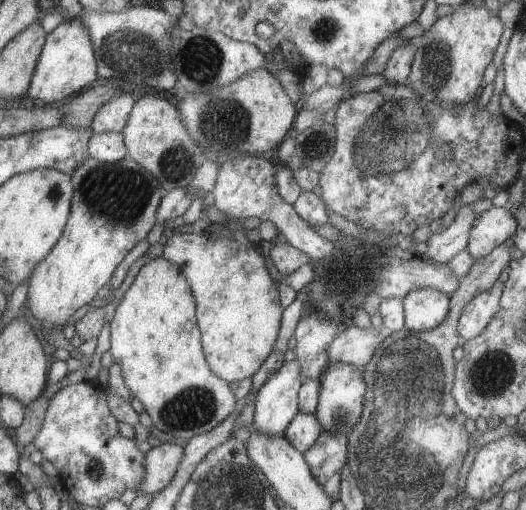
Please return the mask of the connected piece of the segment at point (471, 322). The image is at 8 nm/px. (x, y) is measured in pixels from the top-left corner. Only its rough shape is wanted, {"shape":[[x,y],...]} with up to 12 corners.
{"shape":[[498,281],[465,304],[458,321],[462,341],[477,338],[500,308]]}

